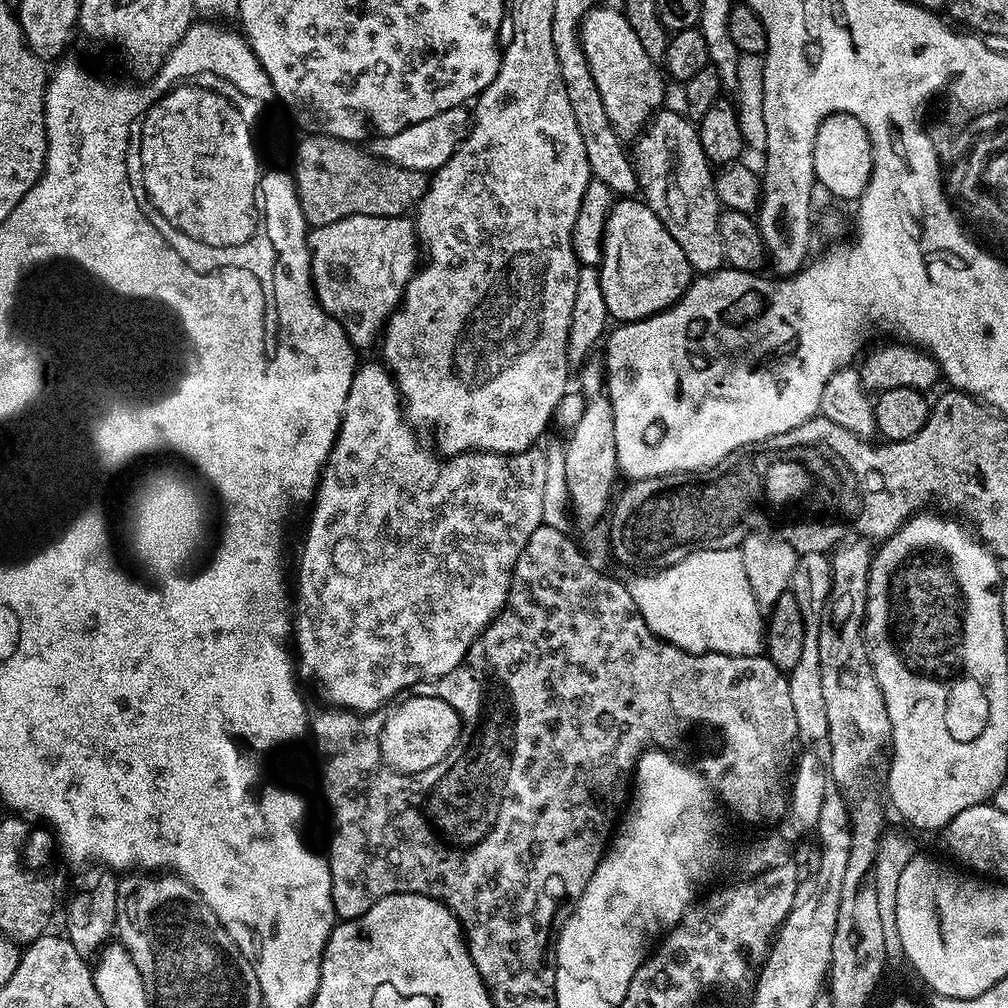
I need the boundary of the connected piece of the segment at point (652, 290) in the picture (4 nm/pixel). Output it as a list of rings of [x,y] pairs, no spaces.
[[[620,198],[606,218],[602,258],[598,265],[602,298],[609,317],[616,322],[641,320],[672,307],[684,297],[694,279],[694,270],[662,226],[658,214],[640,198]]]

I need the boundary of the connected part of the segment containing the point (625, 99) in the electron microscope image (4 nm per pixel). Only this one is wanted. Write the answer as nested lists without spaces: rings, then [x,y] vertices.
[[[605,6],[591,8],[586,18],[580,23],[580,41],[582,50],[586,54],[586,62],[590,62],[590,74],[594,74],[594,82],[598,86],[598,94],[602,94],[602,106],[606,106],[606,118],[620,135],[621,141],[632,142],[644,130],[644,125],[653,115],[661,111],[664,100],[664,80],[666,76],[658,64],[646,54],[638,40],[637,34],[624,17],[621,9],[612,9]]]

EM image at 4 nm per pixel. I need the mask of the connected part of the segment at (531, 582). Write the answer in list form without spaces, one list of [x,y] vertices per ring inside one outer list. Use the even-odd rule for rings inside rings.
[[[540,524],[538,530],[534,530],[534,534],[530,534],[530,542],[526,542],[526,546],[522,550],[522,554],[518,558],[518,562],[514,566],[512,571],[512,581],[508,587],[508,600],[499,612],[497,612],[494,619],[492,619],[490,625],[490,633],[492,632],[492,638],[494,641],[502,642],[503,646],[510,650],[503,654],[502,658],[506,662],[512,662],[511,666],[500,668],[496,671],[492,670],[488,672],[487,687],[492,689],[492,701],[488,703],[488,712],[483,715],[483,730],[477,730],[470,739],[463,741],[459,745],[458,751],[448,752],[441,761],[438,761],[434,766],[429,769],[423,775],[416,775],[412,779],[412,812],[408,812],[408,816],[396,816],[396,820],[388,820],[388,816],[384,816],[384,820],[380,820],[380,816],[368,816],[368,812],[336,812],[336,840],[326,840],[326,855],[328,857],[328,865],[330,866],[330,878],[332,879],[332,901],[334,902],[334,910],[337,917],[340,920],[353,920],[358,918],[366,910],[370,910],[370,906],[374,906],[374,902],[378,902],[382,898],[386,898],[390,894],[395,892],[409,892],[410,894],[422,894],[423,896],[429,896],[435,900],[440,900],[443,904],[451,910],[452,913],[460,920],[460,926],[464,930],[464,939],[468,941],[468,953],[470,958],[474,962],[474,966],[478,970],[478,974],[482,978],[482,982],[486,986],[486,990],[490,994],[490,998],[494,1002],[494,1006],[497,1007],[500,1004],[500,998],[502,1002],[506,1002],[510,996],[514,998],[520,998],[520,1000],[534,1000],[530,996],[534,996],[534,992],[538,990],[540,994],[542,992],[548,992],[550,990],[550,996],[556,996],[556,978],[553,969],[544,961],[544,955],[549,955],[550,941],[554,936],[554,924],[552,928],[552,919],[556,914],[561,911],[562,906],[556,903],[556,836],[564,836],[564,830],[566,830],[566,874],[570,874],[570,894],[575,894],[579,899],[582,890],[585,889],[586,883],[593,877],[594,864],[596,861],[601,860],[606,851],[607,844],[611,839],[612,834],[607,832],[606,826],[608,824],[600,824],[598,822],[599,817],[611,818],[614,822],[617,821],[621,810],[625,807],[626,801],[630,796],[630,781],[634,776],[634,769],[636,761],[640,759],[640,755],[649,749],[663,750],[676,757],[677,760],[688,765],[689,768],[693,768],[694,771],[700,773],[700,777],[706,781],[708,787],[716,793],[717,797],[721,801],[724,800],[730,807],[736,808],[734,810],[735,815],[739,816],[760,816],[760,808],[756,808],[756,796],[760,796],[760,800],[768,800],[768,808],[764,808],[764,816],[772,816],[772,812],[780,812],[780,804],[790,804],[790,773],[793,771],[794,765],[798,759],[798,753],[800,748],[800,716],[801,713],[794,707],[793,699],[790,696],[790,686],[788,685],[788,676],[782,671],[778,670],[778,666],[774,666],[774,662],[770,662],[770,658],[767,654],[761,654],[758,656],[727,656],[726,654],[714,654],[713,652],[707,652],[706,654],[694,654],[693,652],[687,652],[682,650],[678,646],[668,644],[665,640],[661,640],[659,636],[648,629],[644,616],[638,610],[638,606],[634,606],[634,598],[630,594],[627,583],[622,579],[615,580],[612,576],[607,576],[604,572],[599,572],[590,561],[584,557],[584,552],[567,536],[567,531],[564,528],[555,528],[552,524]]]

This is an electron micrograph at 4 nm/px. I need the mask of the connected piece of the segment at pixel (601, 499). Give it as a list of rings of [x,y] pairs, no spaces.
[[[607,395],[587,401],[578,426],[570,431],[564,451],[566,490],[571,515],[584,528],[592,528],[603,521],[617,487],[616,451],[614,450],[614,414]]]

